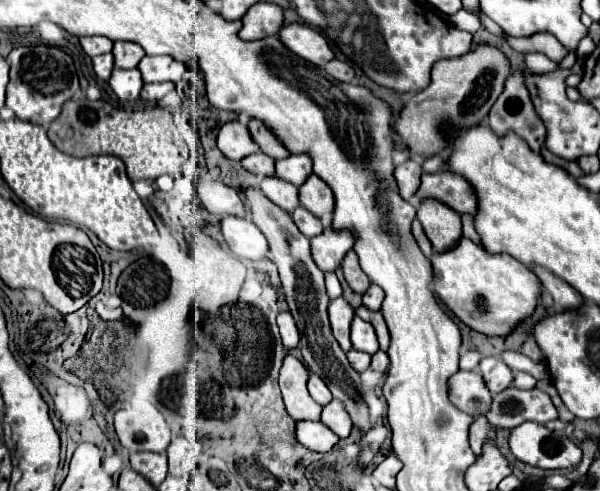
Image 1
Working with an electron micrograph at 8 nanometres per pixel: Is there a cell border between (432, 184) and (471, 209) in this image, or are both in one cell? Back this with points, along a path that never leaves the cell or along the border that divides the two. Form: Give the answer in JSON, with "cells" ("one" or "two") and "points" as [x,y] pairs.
{"cells":"one","points":[[450,200]]}

